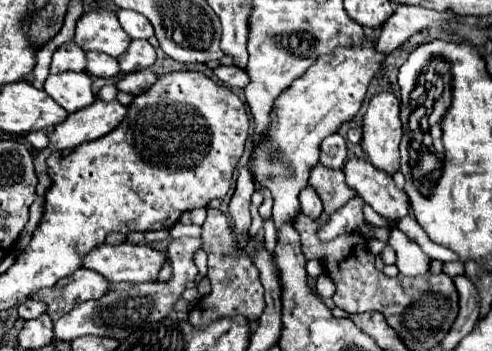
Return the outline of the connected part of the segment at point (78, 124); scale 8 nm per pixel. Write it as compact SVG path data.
M96 98L96 102L90 104L90 106L86 106L84 110L78 110L78 112L74 112L74 114L68 114L68 118L66 118L62 124L58 124L58 126L54 128L54 132L50 134L50 144L48 144L48 148L42 150L42 152L36 156L36 160L34 160L36 176L38 176L38 188L36 188L36 192L38 192L40 196L44 196L44 194L46 194L44 190L48 190L48 186L50 186L50 176L48 176L46 158L48 158L54 150L76 148L76 146L80 146L80 144L84 144L84 142L102 138L104 134L112 132L112 130L124 120L124 116L126 116L126 106L124 106L124 104L120 104L118 100L104 102L104 100L100 100L100 98Z

